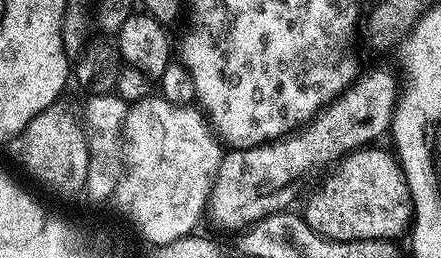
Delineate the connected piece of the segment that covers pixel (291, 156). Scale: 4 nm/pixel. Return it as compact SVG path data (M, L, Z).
M371 68L367 73L360 75L348 88L343 89L338 96L329 104L323 105L306 124L302 125L298 130L279 137L278 140L268 140L266 144L258 144L252 148L237 148L234 150L224 151L223 161L219 164L219 172L215 176L215 185L211 187L211 197L207 200L207 212L209 213L209 220L215 224L221 224L227 228L239 228L238 230L246 229L248 226L253 225L258 220L264 220L265 217L271 216L275 212L281 212L292 207L291 199L295 196L295 183L310 170L314 164L327 164L326 166L334 165L336 162L343 159L344 156L349 152L355 152L359 148L365 148L376 143L375 140L378 136L386 137L388 135L391 120L395 117L395 105L399 102L401 95L401 84L400 81L395 81L395 76L387 68Z

